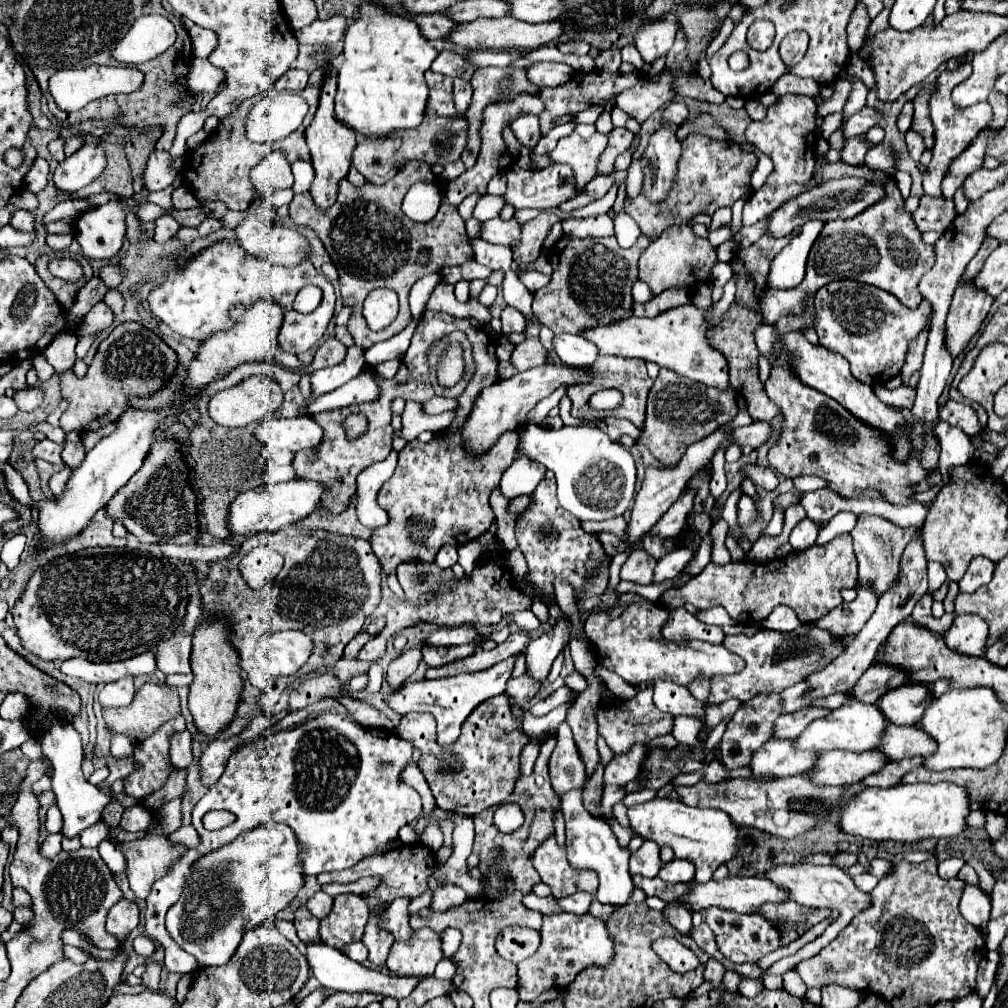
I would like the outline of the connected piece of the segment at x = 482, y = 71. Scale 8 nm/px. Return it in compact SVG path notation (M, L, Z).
M479 68L473 78L471 78L471 86L473 86L473 100L471 106L467 110L467 120L469 120L469 140L467 140L467 150L461 154L461 160L467 168L474 166L477 162L477 154L479 154L479 124L483 120L483 110L487 104L491 102L507 102L507 98L515 98L515 94L531 94L535 96L539 92L539 88L527 80L525 76L525 68Z

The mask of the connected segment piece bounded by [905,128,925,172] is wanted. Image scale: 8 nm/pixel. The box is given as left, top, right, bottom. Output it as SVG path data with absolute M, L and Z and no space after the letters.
M911 128L911 130L905 134L905 142L907 142L907 150L909 150L911 158L913 158L917 166L919 166L919 170L921 170L921 172L925 172L925 166L921 166L921 164L919 164L919 158L921 158L923 150L925 150L923 136L921 136L915 128Z

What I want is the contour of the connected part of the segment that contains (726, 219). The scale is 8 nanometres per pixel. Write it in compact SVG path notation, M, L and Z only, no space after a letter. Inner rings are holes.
M721 208L721 210L717 210L713 216L711 216L711 230L717 230L719 226L725 226L725 224L729 224L731 222L731 210L729 208Z

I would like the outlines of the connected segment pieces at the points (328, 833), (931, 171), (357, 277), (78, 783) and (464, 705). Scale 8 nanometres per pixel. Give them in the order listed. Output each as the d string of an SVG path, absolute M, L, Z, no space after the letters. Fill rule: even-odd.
M323 712L293 730L255 738L245 748L233 752L219 782L193 808L193 828L201 838L199 846L189 848L187 854L153 884L147 898L145 930L149 938L165 948L165 968L169 972L189 974L197 966L195 958L179 948L167 934L165 914L183 892L187 872L199 856L235 840L245 830L273 820L285 822L297 834L307 876L351 868L379 846L395 840L401 826L413 824L419 818L419 792L399 780L401 770L411 760L411 750L413 746L391 730L363 728L349 716ZM345 732L353 732L347 750ZM209 810L229 810L237 820L227 828L209 832L201 822L203 814Z
M970 63L961 65L956 71L943 70L935 80L935 90L929 96L929 116L935 128L935 146L933 146L933 158L927 164L927 174L923 174L923 190L927 196L941 198L941 180L949 168L949 164L971 144L971 140L984 130L990 123L993 112L987 101L979 102L967 108L957 108L951 100L951 90L963 82L972 73Z
M409 162L405 168L397 172L397 176L383 186L365 184L363 188L355 188L349 180L343 180L339 184L339 196L333 208L319 210L315 208L311 194L295 194L293 202L289 204L289 218L295 226L307 226L311 228L323 242L327 254L331 256L331 262L335 264L339 272L339 288L343 306L351 306L353 312L347 322L347 330L353 336L355 344L363 350L371 348L373 344L393 338L399 334L409 322L409 290L411 286L423 278L425 274L439 272L443 266L455 266L463 260L473 258L471 242L465 234L463 220L457 214L457 208L447 202L447 206L439 206L437 216L431 222L417 224L409 220L401 212L401 202L407 194L407 190L419 182L419 162ZM421 250L429 252L427 264L417 264L417 254ZM375 288L391 288L399 294L399 316L395 322L391 322L387 328L373 332L369 330L365 318L361 316L361 306L367 296L367 292Z
M67 722L53 724L51 728L45 730L45 734L39 738L39 742L41 742L41 748L43 748L43 756L53 766L51 784L53 784L53 792L57 796L57 806L63 814L61 836L75 838L85 828L89 828L89 826L93 826L101 820L101 812L111 802L111 798L83 778L83 772L81 772L81 760L83 760L81 736L77 734L77 730L71 724L67 724Z
M507 658L505 662L499 662L493 668L475 672L475 674L457 674L451 678L437 678L437 680L419 680L419 682L407 682L397 690L391 690L389 698L385 700L387 706L397 712L399 716L407 712L429 712L437 720L437 738L441 746L451 746L455 738L459 736L461 724L465 718L487 698L505 694L505 684L509 680L509 672L513 670L513 658Z

